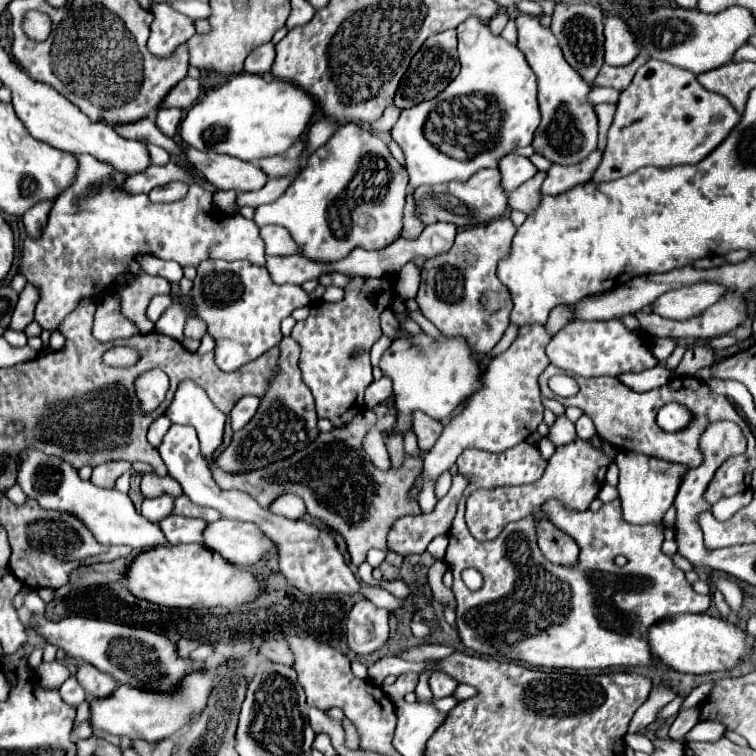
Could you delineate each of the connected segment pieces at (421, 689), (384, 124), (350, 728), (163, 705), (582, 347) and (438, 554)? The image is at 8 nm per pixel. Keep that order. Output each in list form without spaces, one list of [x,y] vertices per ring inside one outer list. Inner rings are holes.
[[[424,670],[422,674],[420,674],[420,682],[418,682],[418,686],[416,686],[416,696],[418,696],[418,700],[430,700],[432,698],[432,690],[430,690],[430,686],[428,686],[428,678],[432,676],[434,672],[428,672],[428,670]]]
[[[388,106],[388,108],[384,110],[382,118],[380,118],[380,120],[376,120],[372,126],[374,126],[376,130],[386,130],[386,132],[388,132],[388,130],[396,124],[398,116],[400,116],[400,110],[398,110],[396,106]]]
[[[344,718],[344,730],[346,730],[346,746],[348,746],[348,748],[358,748],[358,744],[360,744],[360,734],[358,734],[356,726],[354,726],[348,718]]]
[[[222,662],[216,668],[206,668],[204,664],[196,664],[194,670],[180,682],[180,688],[174,692],[146,692],[140,688],[130,688],[128,684],[122,684],[114,690],[110,698],[104,700],[92,700],[92,716],[90,724],[94,728],[106,730],[116,736],[128,736],[132,740],[142,738],[142,740],[164,740],[174,736],[178,730],[188,726],[196,714],[206,708],[206,702],[210,698],[210,692],[218,680],[218,670],[228,664]]]
[[[572,320],[552,338],[546,352],[554,366],[584,378],[642,372],[658,364],[648,344],[636,332],[630,332],[620,320]]]
[[[436,536],[430,546],[428,546],[428,552],[436,558],[436,560],[442,560],[444,554],[446,554],[446,546],[448,546],[448,536]]]

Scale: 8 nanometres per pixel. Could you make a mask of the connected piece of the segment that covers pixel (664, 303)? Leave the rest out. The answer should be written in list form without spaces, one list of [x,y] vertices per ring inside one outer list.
[[[700,282],[662,294],[658,300],[654,300],[652,310],[670,320],[688,320],[700,314],[700,310],[706,310],[716,304],[726,292],[728,290],[720,284]]]

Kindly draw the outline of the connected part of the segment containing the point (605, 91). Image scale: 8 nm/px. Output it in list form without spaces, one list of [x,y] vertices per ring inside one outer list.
[[[592,86],[590,90],[590,104],[600,104],[600,102],[610,102],[610,104],[616,104],[618,102],[620,92],[614,90],[614,88],[602,88],[602,86]]]

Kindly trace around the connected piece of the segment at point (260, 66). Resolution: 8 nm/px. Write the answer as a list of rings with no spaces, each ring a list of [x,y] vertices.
[[[268,42],[268,44],[262,44],[250,52],[250,56],[246,58],[244,70],[250,74],[264,74],[270,70],[272,62],[274,62],[274,44]]]

